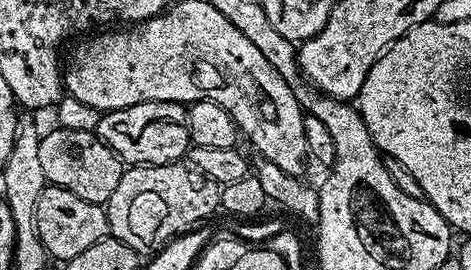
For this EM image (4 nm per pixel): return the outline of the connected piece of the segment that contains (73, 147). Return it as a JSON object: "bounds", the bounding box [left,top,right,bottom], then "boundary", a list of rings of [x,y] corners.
{"bounds":[38,128,126,204],"boundary":[[[53,128],[41,137],[38,156],[42,160],[45,183],[66,188],[74,196],[82,196],[82,200],[101,204],[108,203],[126,169],[119,156],[94,132]]]}

